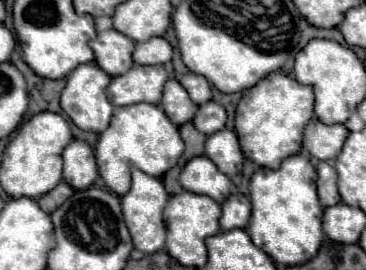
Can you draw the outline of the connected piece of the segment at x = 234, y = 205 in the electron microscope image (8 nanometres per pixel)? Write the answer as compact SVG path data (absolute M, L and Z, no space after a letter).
M242 193L230 195L222 203L222 217L220 217L220 227L222 231L230 229L244 229L250 219L250 199Z

